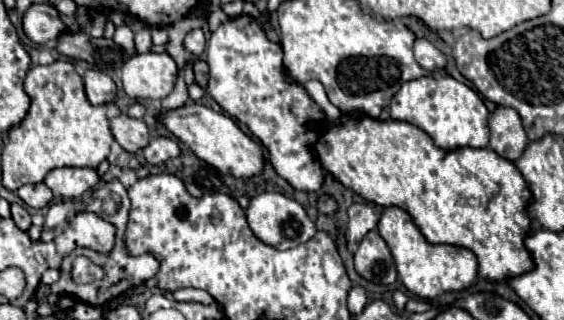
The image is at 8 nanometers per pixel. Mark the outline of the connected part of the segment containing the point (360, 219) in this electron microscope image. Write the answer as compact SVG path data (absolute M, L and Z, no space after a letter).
M356 202L348 208L348 234L352 240L360 242L372 228L378 226L380 216L374 212L374 208L370 204L364 202Z

